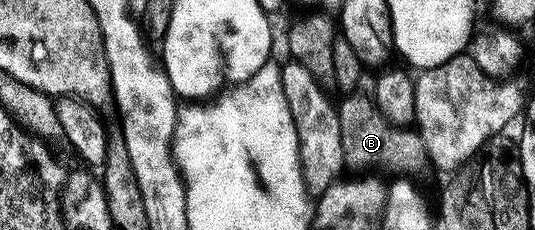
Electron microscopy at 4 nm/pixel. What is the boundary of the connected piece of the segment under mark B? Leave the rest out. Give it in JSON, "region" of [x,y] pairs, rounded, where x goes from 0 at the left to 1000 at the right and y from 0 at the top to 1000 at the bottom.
{"region":[[[650,409],[641,422],[643,439],[632,452],[632,548],[639,548],[639,670],[645,717],[656,730],[688,730],[680,739],[703,739],[712,730],[718,748],[740,748],[733,757],[770,757],[763,748],[785,748],[802,709],[800,657],[789,617],[783,570],[768,552],[742,557],[703,474],[703,443],[693,413]]]}

